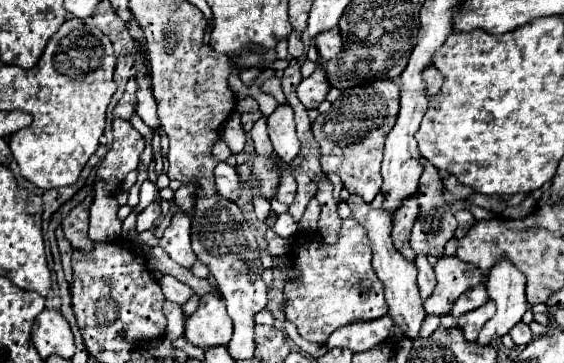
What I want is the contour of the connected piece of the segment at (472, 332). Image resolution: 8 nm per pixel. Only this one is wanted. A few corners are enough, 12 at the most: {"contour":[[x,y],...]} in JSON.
{"contour":[[489,299],[467,315],[457,325],[467,341],[475,341],[481,327],[495,315],[495,303]]}

